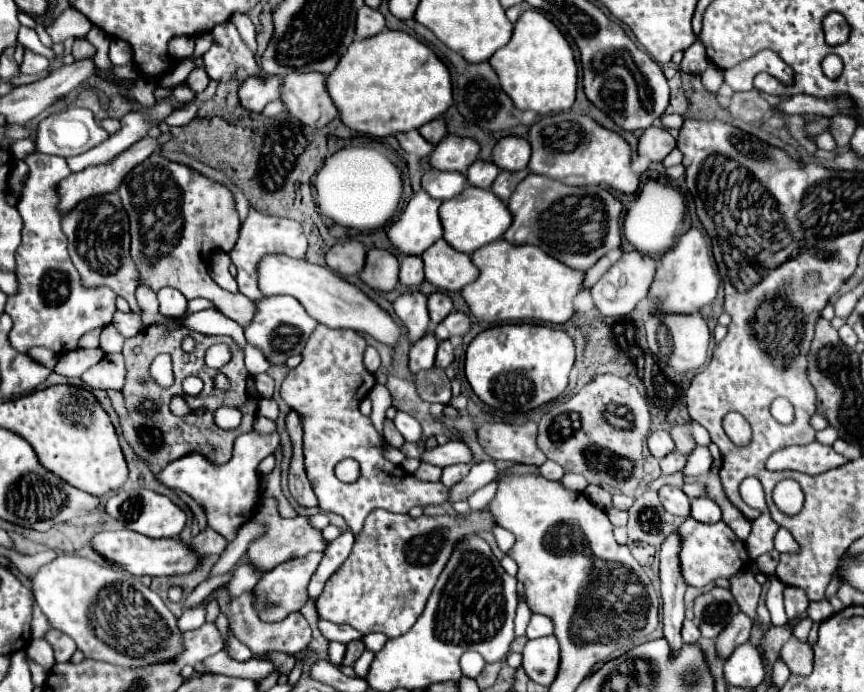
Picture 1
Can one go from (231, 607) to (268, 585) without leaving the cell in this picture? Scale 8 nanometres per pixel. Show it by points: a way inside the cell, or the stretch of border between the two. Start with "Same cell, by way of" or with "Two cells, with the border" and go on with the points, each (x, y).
Two cells, with the border (252, 588), (256, 598), (256, 611), (262, 621), (278, 622), (279, 620), (284, 620), (291, 612), (300, 611)

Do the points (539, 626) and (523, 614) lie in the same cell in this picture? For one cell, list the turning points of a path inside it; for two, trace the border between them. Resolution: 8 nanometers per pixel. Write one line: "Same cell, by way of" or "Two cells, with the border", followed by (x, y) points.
Two cells, with the border (526, 635), (526, 629), (528, 628), (532, 614)

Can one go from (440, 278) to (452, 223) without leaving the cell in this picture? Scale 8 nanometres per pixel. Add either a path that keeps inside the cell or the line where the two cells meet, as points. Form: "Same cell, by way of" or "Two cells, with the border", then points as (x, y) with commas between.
Two cells, with the border (443, 237), (453, 248), (455, 248), (455, 250), (471, 255)

